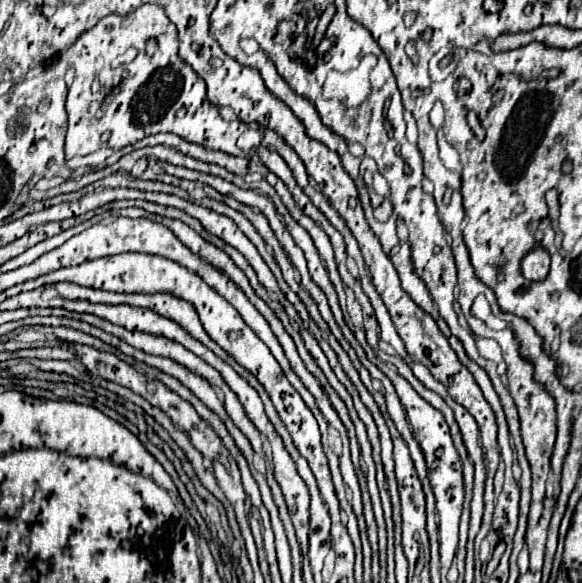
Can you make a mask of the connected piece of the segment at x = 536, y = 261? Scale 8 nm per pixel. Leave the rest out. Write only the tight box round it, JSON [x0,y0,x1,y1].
[522,247,550,281]

